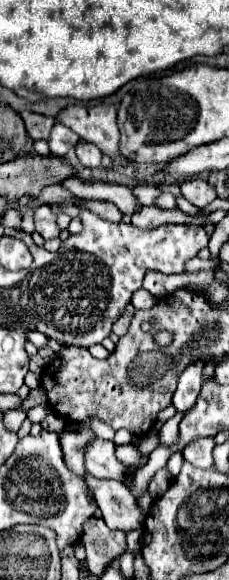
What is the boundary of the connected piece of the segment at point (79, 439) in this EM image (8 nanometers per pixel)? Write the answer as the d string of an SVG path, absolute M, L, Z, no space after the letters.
M62 432L60 434L60 446L64 452L64 462L68 470L76 476L84 476L84 446L88 438L94 438L92 432Z

